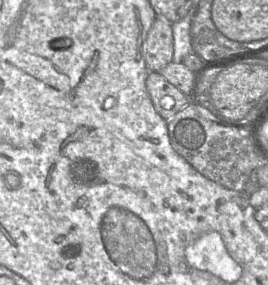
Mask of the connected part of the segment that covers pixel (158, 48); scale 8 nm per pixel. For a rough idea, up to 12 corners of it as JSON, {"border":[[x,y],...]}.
{"border":[[156,17],[144,42],[149,71],[173,61],[172,24]]}

